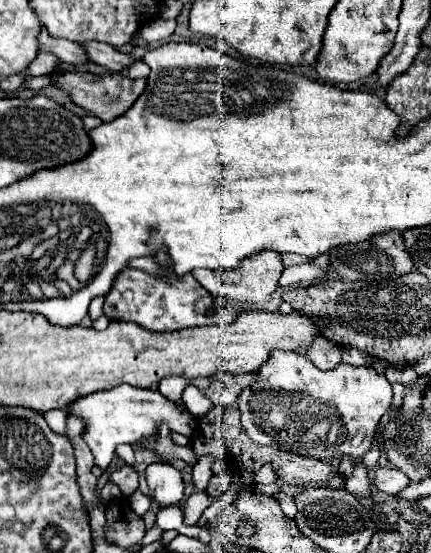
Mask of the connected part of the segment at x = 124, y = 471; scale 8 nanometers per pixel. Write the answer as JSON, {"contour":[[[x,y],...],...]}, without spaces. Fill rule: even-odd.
{"contour":[[[122,462],[120,468],[108,472],[108,476],[122,490],[122,494],[134,492],[134,488],[138,488],[138,472],[134,470],[134,466],[128,466],[126,462]]]}

